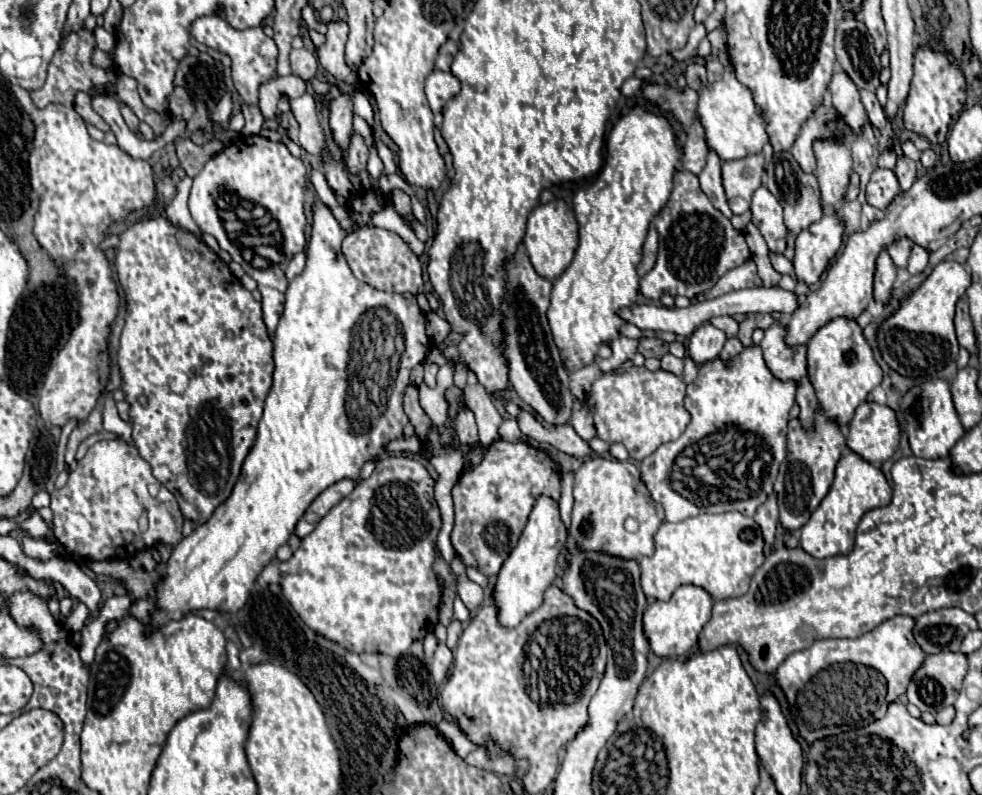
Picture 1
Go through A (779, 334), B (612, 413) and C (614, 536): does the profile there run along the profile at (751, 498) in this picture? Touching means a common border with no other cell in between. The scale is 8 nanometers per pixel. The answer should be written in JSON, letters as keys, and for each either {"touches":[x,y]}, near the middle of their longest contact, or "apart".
{"A":{"touches":[771,371]},"B":{"touches":[680,435]},"C":{"touches":[649,494]}}

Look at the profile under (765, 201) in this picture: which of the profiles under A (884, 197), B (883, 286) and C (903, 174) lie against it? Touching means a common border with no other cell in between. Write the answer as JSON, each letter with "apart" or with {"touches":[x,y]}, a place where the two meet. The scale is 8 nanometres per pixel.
{"A":"apart","B":"apart","C":"apart"}

